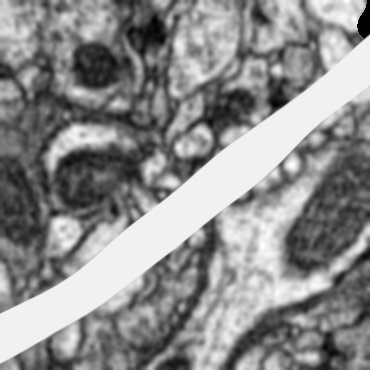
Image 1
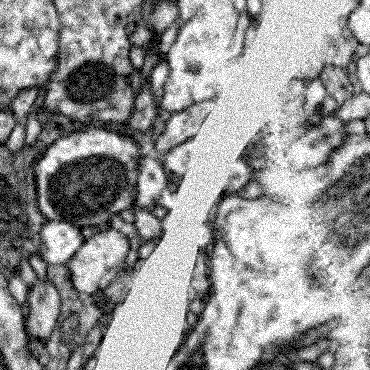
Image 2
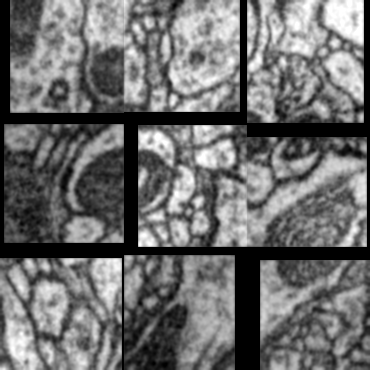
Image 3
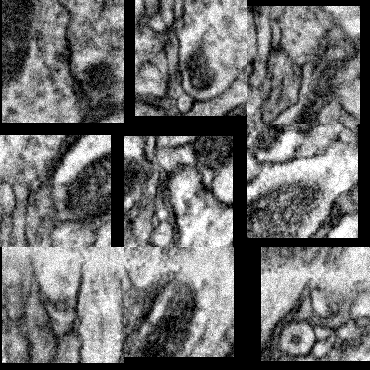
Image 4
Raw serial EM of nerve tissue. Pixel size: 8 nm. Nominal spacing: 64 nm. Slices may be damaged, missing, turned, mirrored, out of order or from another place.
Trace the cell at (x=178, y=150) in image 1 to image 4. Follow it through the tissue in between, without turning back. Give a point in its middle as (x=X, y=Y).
(x=170, y=158)

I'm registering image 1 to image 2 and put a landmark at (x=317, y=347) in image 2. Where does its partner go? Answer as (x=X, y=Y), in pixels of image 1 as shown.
(x=282, y=331)

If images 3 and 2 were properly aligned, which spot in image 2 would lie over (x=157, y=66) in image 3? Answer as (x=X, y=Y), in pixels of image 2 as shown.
(x=153, y=80)

